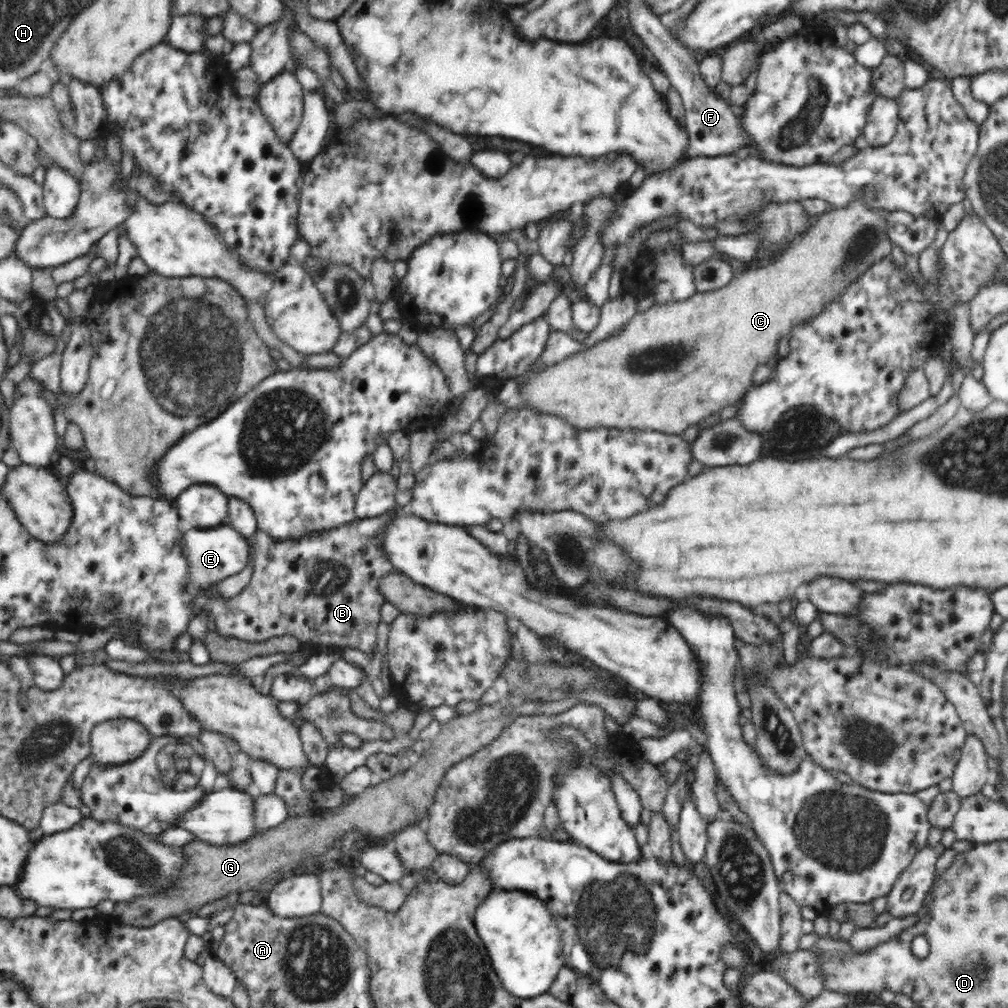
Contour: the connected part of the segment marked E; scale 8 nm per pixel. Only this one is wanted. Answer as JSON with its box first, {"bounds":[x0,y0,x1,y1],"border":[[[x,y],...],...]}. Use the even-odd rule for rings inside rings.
{"bounds":[181,524,249,593],"border":[[[229,524],[207,527],[206,529],[187,529],[183,532],[181,546],[185,558],[190,563],[191,579],[205,593],[211,583],[239,574],[246,568],[249,550],[246,539]]]}

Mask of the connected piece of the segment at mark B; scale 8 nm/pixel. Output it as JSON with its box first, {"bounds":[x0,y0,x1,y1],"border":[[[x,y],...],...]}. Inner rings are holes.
{"bounds":[206,508,396,656],"border":[[[396,508],[392,509],[392,512],[388,511],[374,518],[356,519],[352,522],[342,524],[342,526],[332,527],[331,529],[324,529],[323,531],[311,531],[310,534],[302,536],[297,540],[290,539],[276,539],[266,534],[263,530],[256,530],[256,542],[252,546],[252,558],[254,558],[254,574],[252,574],[252,580],[250,584],[238,594],[234,596],[232,600],[210,600],[209,604],[206,604],[207,609],[212,612],[214,616],[214,623],[216,624],[216,630],[218,635],[222,635],[226,638],[236,638],[247,642],[267,641],[273,636],[290,636],[296,637],[300,643],[316,644],[323,648],[329,646],[341,647],[344,649],[356,649],[360,650],[371,656],[377,650],[376,642],[376,626],[381,622],[381,607],[386,603],[383,599],[383,595],[379,593],[379,579],[382,579],[384,575],[388,575],[391,571],[394,571],[394,565],[390,563],[390,559],[386,558],[386,555],[382,553],[382,532],[386,530],[386,526],[392,522],[392,516],[396,514]]]}

